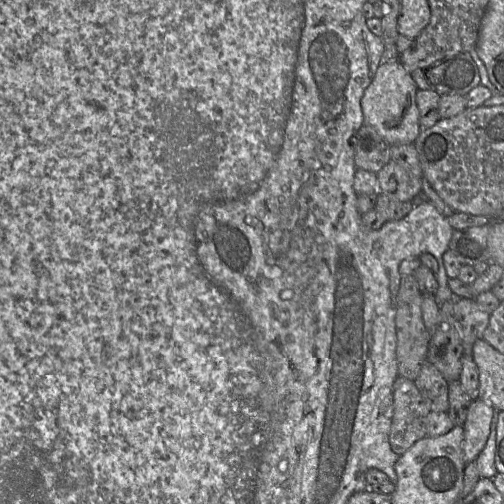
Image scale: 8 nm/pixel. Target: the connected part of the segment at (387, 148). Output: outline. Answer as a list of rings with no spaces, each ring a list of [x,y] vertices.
[[[366,123],[352,136],[351,144],[356,169],[377,174],[391,160],[391,145]]]

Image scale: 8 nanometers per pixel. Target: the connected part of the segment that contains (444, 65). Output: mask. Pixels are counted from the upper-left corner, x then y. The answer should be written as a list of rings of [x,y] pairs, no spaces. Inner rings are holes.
[[[468,52],[446,58],[426,69],[426,75],[434,89],[441,95],[467,96],[481,84],[478,68]]]

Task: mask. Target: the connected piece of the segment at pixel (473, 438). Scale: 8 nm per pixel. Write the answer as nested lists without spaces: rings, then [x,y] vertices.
[[[481,399],[472,400],[463,425],[463,451],[466,464],[475,461],[490,435],[495,409]]]

